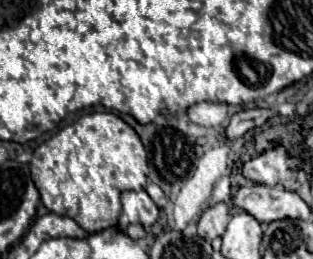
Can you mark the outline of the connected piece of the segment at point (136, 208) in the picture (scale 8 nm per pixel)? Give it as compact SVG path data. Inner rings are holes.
M144 190L122 194L122 212L120 212L122 230L126 230L128 224L136 224L136 222L142 224L144 228L150 228L158 218L160 218L160 210Z

